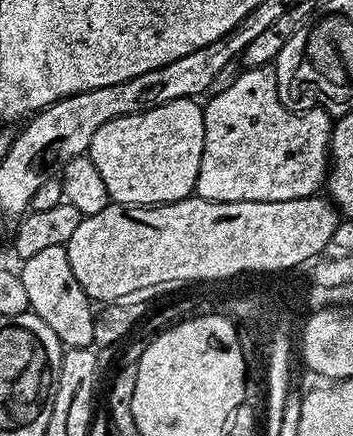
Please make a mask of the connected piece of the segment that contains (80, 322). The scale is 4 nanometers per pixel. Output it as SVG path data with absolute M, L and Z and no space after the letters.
M64 245L46 247L28 260L22 261L18 269L21 282L25 282L25 294L29 294L29 309L57 334L59 343L67 348L90 348L95 343L93 302L81 290L81 282L73 275L69 266L69 254Z

